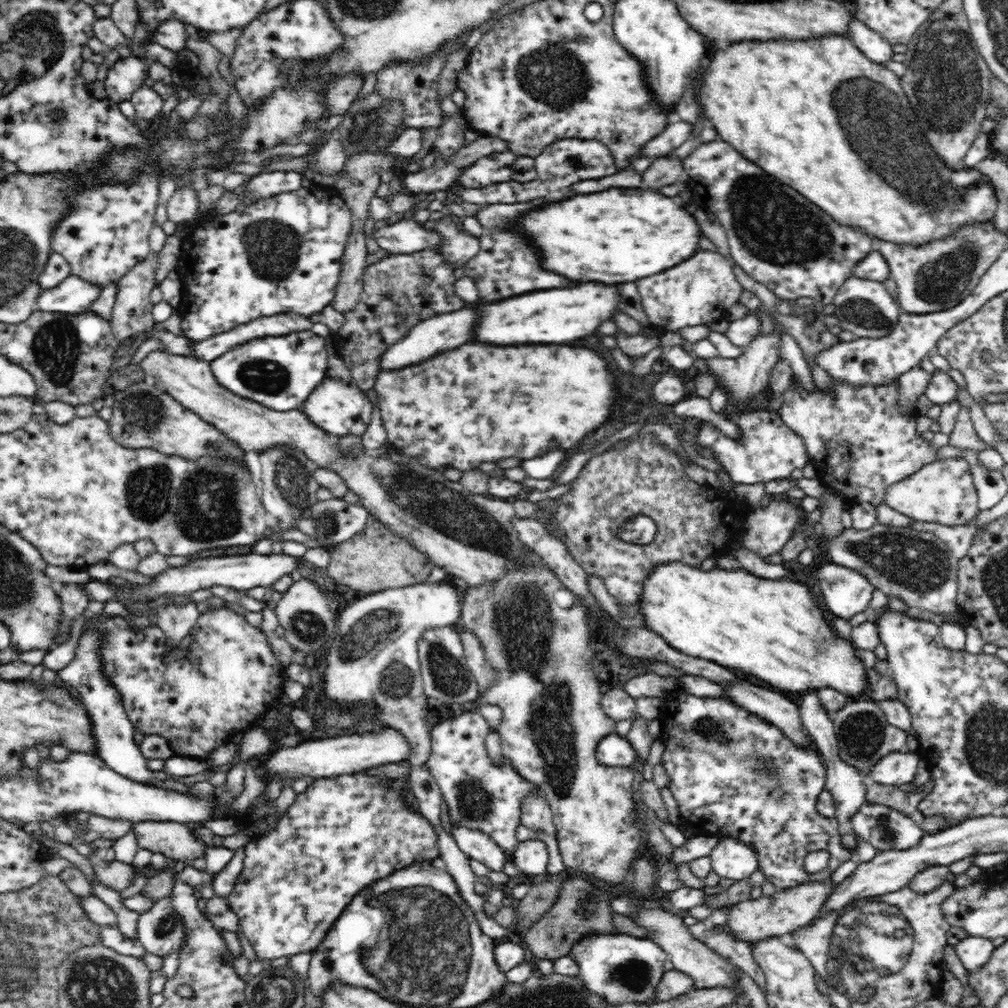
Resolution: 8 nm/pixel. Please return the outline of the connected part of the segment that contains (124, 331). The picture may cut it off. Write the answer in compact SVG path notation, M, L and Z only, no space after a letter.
M150 251L142 262L138 262L122 276L116 280L118 294L112 301L112 314L110 318L111 329L115 337L122 341L142 332L149 332L156 322L152 316L153 304L150 301L150 292L157 286L156 272L158 268L158 253Z

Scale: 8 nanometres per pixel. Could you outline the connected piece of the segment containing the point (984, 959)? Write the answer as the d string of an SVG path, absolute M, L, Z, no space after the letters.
M967 937L955 946L956 955L968 973L978 973L989 961L995 946L992 940Z

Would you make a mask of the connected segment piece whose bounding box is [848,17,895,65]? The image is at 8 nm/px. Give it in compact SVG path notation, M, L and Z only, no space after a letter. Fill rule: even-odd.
M855 17L848 22L848 36L857 49L876 64L886 65L895 54L891 44L881 34L874 32Z

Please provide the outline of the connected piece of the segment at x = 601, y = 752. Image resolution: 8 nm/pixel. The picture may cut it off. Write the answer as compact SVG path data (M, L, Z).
M616 732L604 737L595 750L596 760L604 766L636 768L637 752L635 748Z

